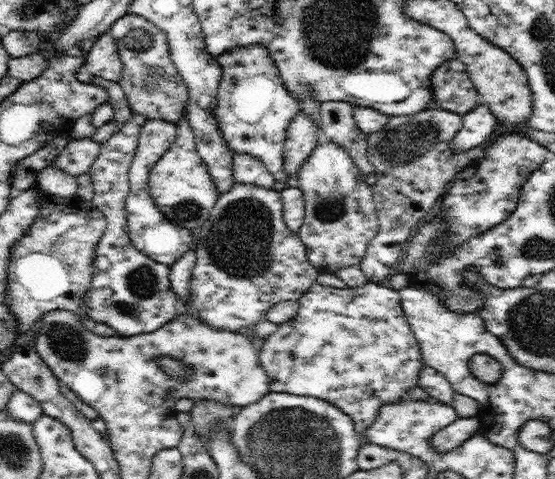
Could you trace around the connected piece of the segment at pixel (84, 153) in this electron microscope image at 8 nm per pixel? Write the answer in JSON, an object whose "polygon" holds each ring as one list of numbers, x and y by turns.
{"polygon":[[92,137,79,140,70,139,64,149,54,158,52,164,66,171,68,175,78,177,90,171,99,151,100,145]]}

